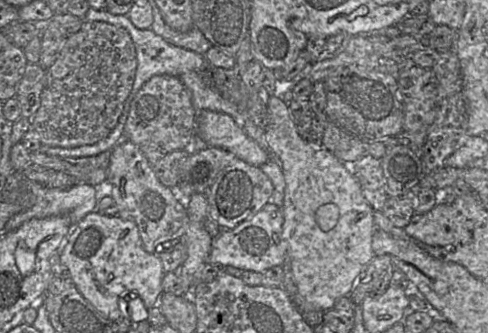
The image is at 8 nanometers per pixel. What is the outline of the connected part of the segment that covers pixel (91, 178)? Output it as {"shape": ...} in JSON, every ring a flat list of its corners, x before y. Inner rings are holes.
{"shape":[[111,150,99,155,80,158,65,158,30,152,31,163,75,177,80,183,94,187,104,187,110,164]]}

